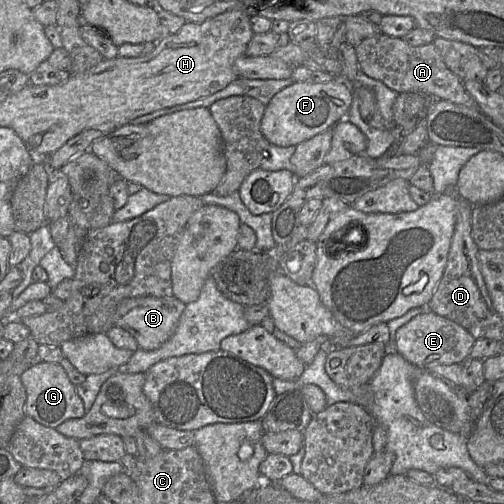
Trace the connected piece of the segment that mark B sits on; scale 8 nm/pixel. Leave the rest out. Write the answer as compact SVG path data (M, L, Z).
M174 296L125 298L116 307L114 324L128 331L136 339L140 349L154 350L174 333L185 306L185 303Z

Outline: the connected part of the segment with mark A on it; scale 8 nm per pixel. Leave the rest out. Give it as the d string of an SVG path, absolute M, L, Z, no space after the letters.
M380 33L362 40L355 52L361 71L391 90L418 93L480 110L475 99L465 90L462 80L448 69L433 43L414 47L403 38Z

